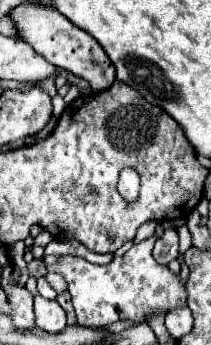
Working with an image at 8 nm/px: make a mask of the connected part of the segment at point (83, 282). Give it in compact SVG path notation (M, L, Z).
M155 236L135 244L125 256L115 256L107 266L91 264L77 256L63 256L57 264L47 266L47 270L65 276L77 322L81 326L99 328L117 320L135 320L135 324L139 324L147 322L153 312L169 312L177 306L185 306L187 302L187 294L179 282L179 276L175 276L167 266L157 264L153 258L153 244Z

